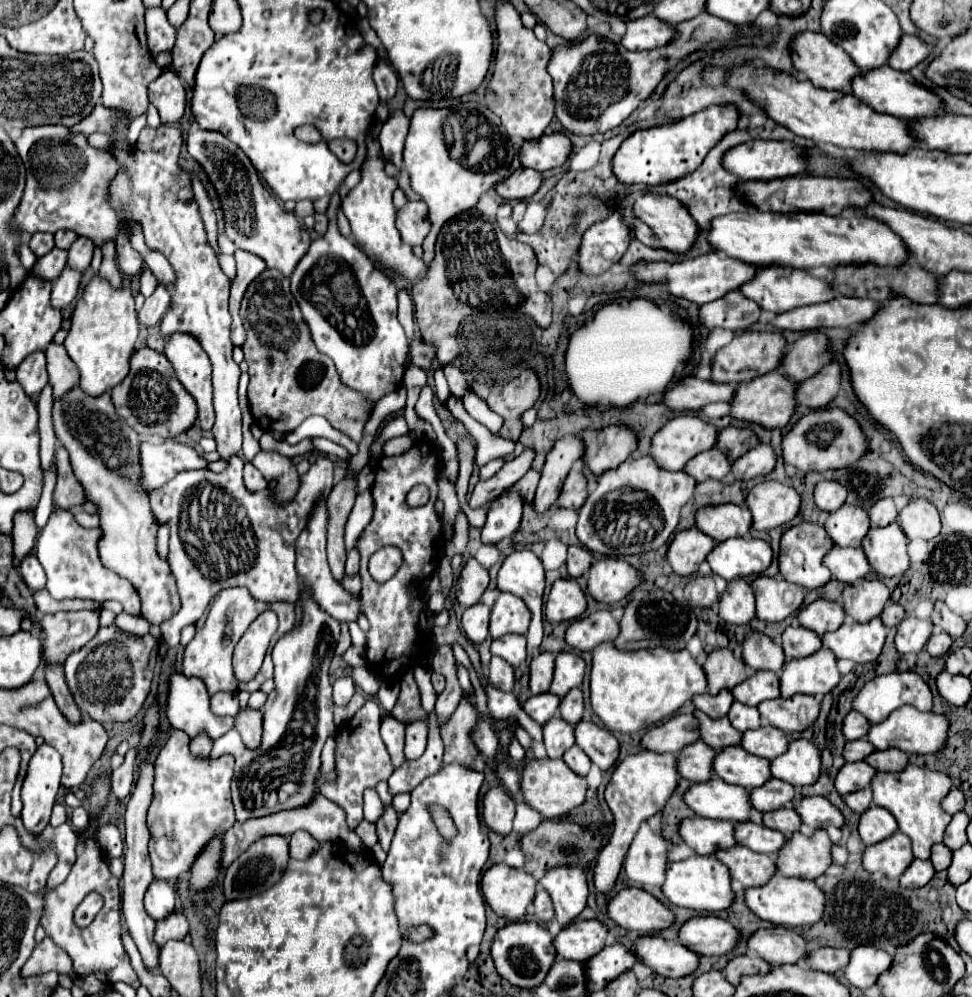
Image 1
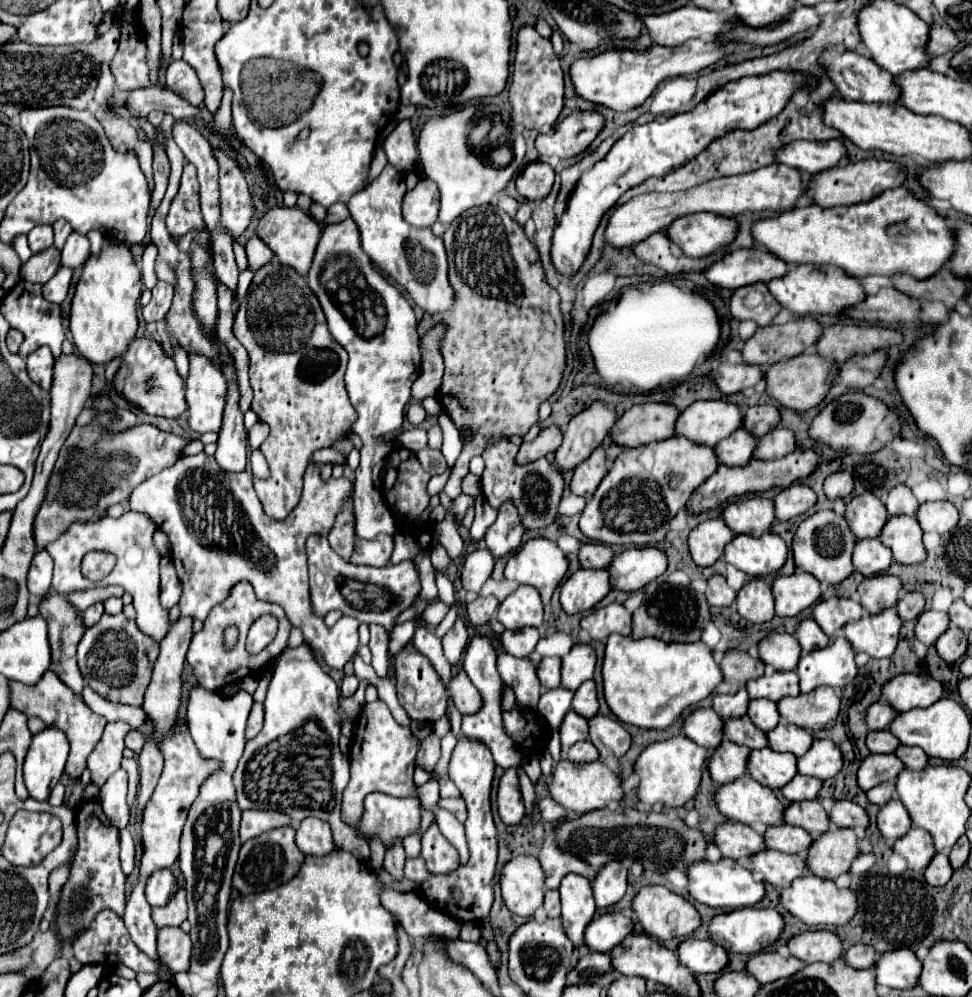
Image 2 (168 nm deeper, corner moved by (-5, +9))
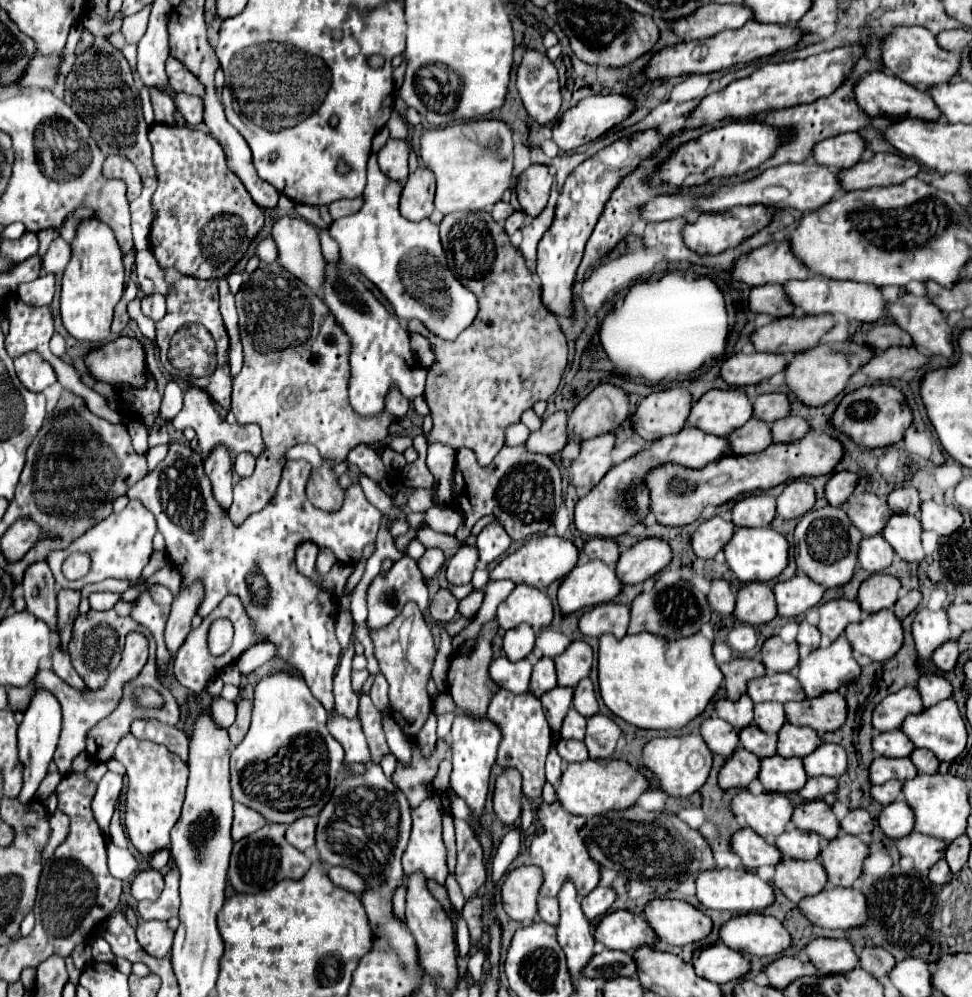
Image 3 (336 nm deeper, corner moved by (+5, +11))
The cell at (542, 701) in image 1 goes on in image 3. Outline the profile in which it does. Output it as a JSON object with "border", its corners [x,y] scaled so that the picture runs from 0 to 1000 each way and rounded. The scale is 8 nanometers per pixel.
{"border":[[[570,689],[568,693],[564,693],[556,699],[562,721],[564,721],[568,733],[572,737],[578,729],[578,723],[580,723],[582,715],[584,715],[584,707],[588,707],[588,697],[591,697],[588,689]]]}

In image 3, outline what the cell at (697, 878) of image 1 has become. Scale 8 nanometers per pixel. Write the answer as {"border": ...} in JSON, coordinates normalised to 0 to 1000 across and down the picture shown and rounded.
{"border":[[[733,872],[722,874],[716,880],[718,890],[718,904],[726,912],[739,912],[739,914],[755,914],[755,916],[782,916],[788,910],[796,906],[796,890],[788,884],[784,884],[778,876],[767,872]]]}

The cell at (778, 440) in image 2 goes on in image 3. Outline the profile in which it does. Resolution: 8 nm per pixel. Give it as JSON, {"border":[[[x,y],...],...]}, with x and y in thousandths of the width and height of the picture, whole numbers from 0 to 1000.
{"border":[[[807,418],[794,426],[796,444],[802,442],[819,442],[825,440],[833,432],[833,424],[827,418]]]}

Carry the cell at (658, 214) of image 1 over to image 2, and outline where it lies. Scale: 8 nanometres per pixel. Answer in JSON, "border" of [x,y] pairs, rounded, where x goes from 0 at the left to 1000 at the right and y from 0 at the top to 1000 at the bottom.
{"border":[[[710,214],[683,228],[685,238],[708,258],[726,258],[755,240],[757,224],[737,214]]]}

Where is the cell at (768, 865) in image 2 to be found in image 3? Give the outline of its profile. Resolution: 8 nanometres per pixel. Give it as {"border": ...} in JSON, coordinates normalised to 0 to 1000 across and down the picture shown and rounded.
{"border":[[[807,860],[805,866],[798,868],[796,888],[817,906],[827,900],[842,898],[852,888],[852,878],[844,862],[837,864],[819,864]]]}

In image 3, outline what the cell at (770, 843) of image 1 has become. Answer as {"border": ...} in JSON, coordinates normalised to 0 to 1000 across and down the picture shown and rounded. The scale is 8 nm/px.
{"border":[[[813,831],[798,842],[798,850],[807,856],[807,860],[829,864],[829,862],[840,862],[844,858],[844,844],[846,840],[840,836]]]}

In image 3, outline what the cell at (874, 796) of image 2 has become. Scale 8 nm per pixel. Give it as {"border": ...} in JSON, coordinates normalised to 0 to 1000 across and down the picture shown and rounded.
{"border":[[[912,783],[909,787],[899,787],[897,789],[897,799],[907,805],[909,809],[916,807],[918,803],[922,803],[928,795],[928,785],[926,783]]]}

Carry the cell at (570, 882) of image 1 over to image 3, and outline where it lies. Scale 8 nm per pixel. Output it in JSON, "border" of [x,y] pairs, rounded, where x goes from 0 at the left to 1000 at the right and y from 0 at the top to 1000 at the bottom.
{"border":[[[580,886],[574,898],[576,904],[576,928],[574,946],[582,956],[584,972],[591,984],[599,980],[601,970],[611,960],[611,930],[605,926],[597,912],[597,902],[588,886]]]}

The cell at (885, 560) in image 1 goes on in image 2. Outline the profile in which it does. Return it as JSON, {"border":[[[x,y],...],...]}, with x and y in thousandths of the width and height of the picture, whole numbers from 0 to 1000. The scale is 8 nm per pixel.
{"border":[[[916,519],[905,535],[905,543],[918,551],[918,559],[926,567],[940,567],[953,561],[949,551],[949,531],[942,519]]]}

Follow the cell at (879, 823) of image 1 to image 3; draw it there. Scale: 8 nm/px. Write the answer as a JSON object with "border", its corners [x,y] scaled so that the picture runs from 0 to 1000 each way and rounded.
{"border":[[[924,801],[907,811],[903,825],[916,842],[928,842],[940,831],[940,817],[934,805],[930,801]]]}

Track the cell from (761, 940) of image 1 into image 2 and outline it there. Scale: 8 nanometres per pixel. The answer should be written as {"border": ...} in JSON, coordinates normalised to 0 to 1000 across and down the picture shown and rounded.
{"border":[[[827,934],[811,942],[809,946],[813,958],[827,966],[856,966],[862,964],[868,956],[864,942],[856,934]]]}

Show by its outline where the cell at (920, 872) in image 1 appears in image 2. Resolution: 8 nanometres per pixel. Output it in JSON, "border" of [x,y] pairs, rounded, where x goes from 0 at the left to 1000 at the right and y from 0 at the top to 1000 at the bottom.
{"border":[[[963,856],[959,864],[955,866],[951,874],[951,882],[957,888],[973,888],[973,884],[979,880],[979,870],[975,866],[975,860],[969,856]]]}

